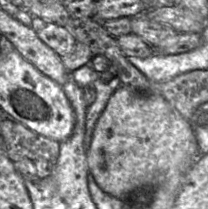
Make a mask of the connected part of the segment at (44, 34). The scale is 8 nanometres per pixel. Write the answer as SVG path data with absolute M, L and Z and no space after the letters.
M33 16L31 27L37 36L60 57L71 53L77 43L67 29L40 17Z

